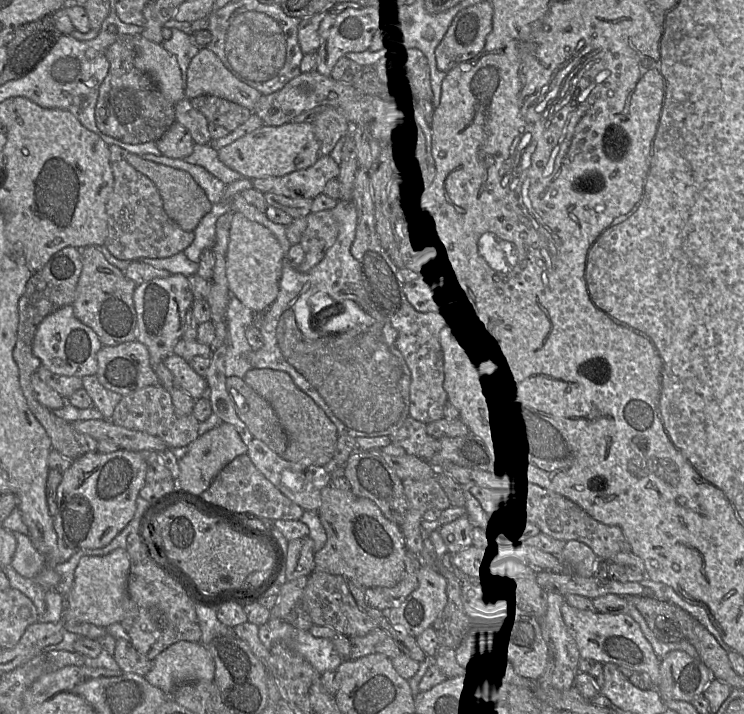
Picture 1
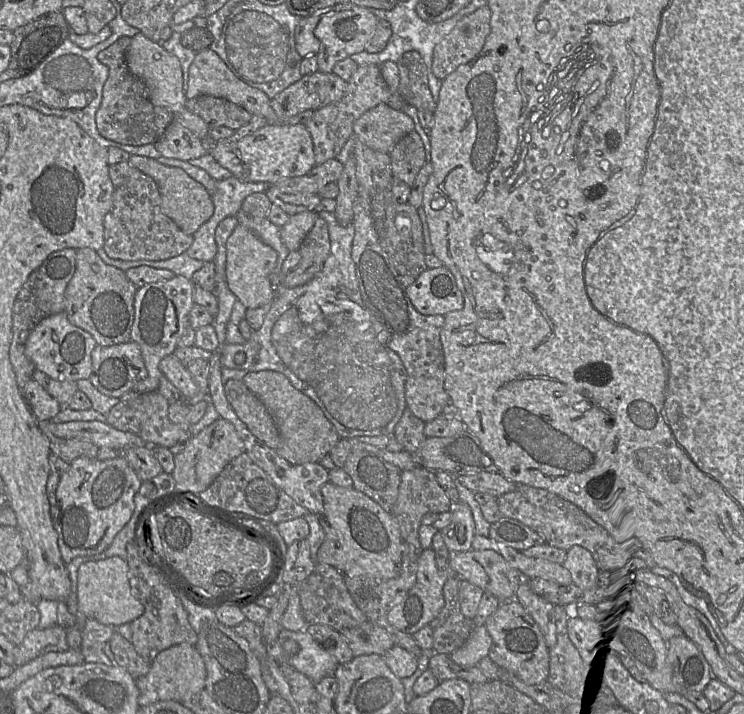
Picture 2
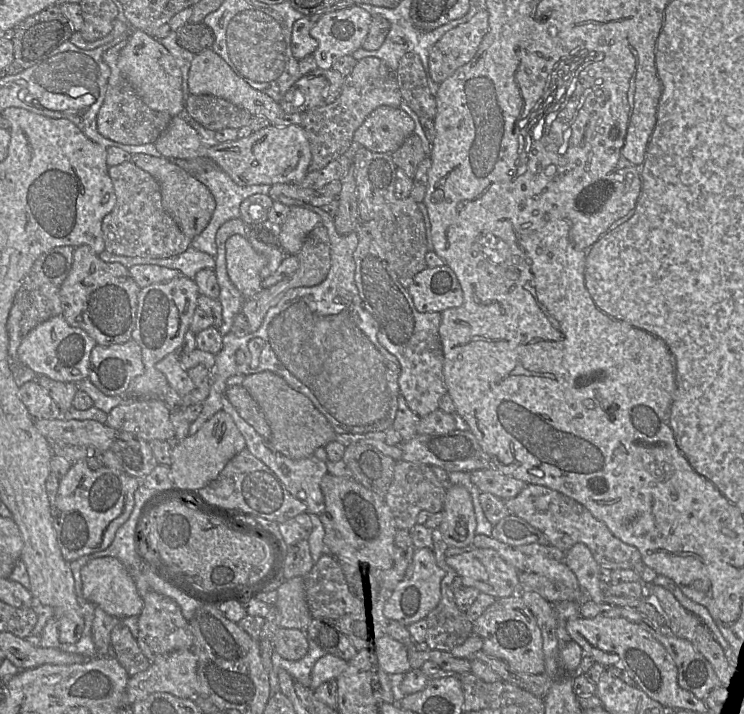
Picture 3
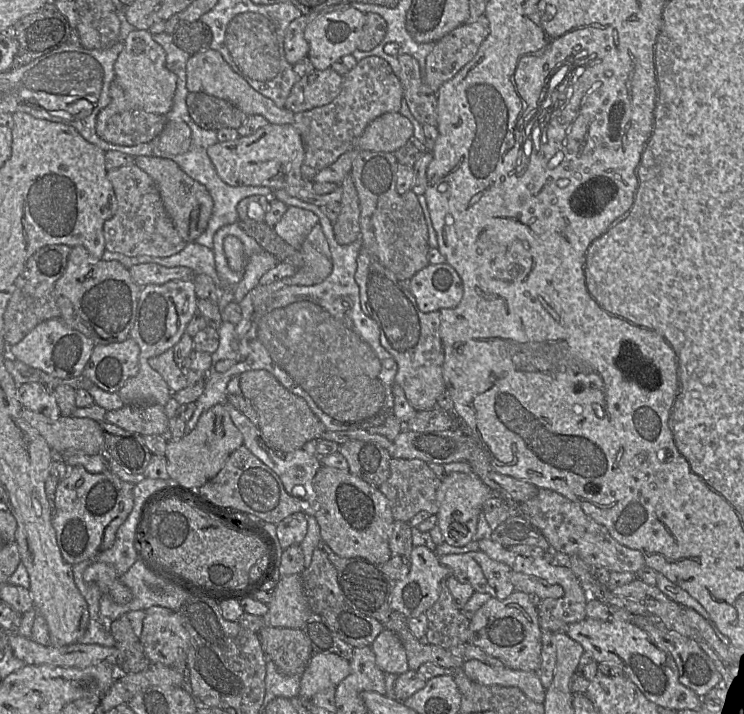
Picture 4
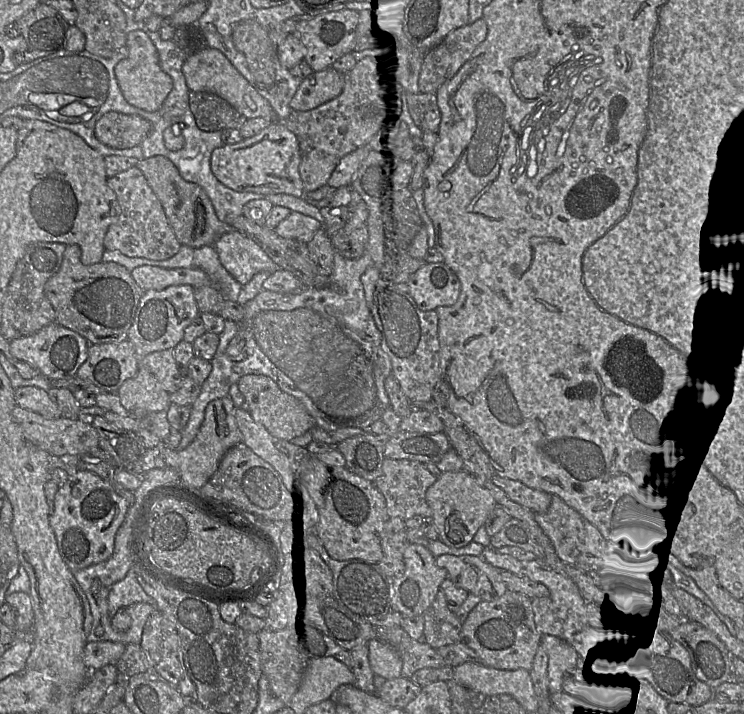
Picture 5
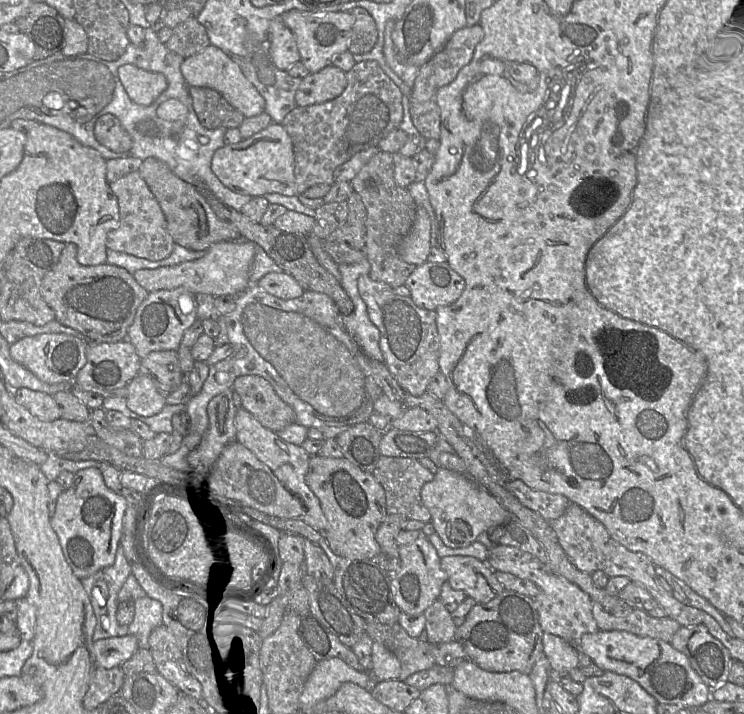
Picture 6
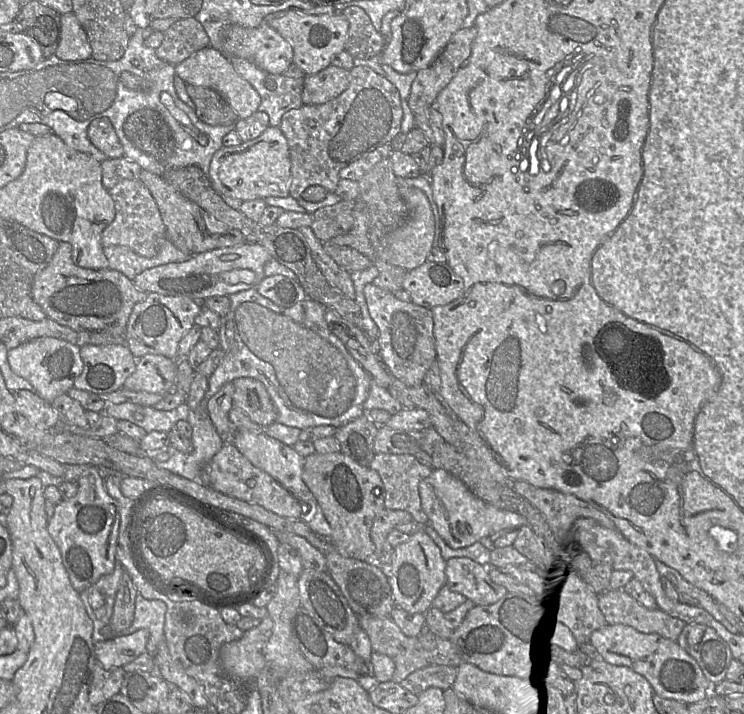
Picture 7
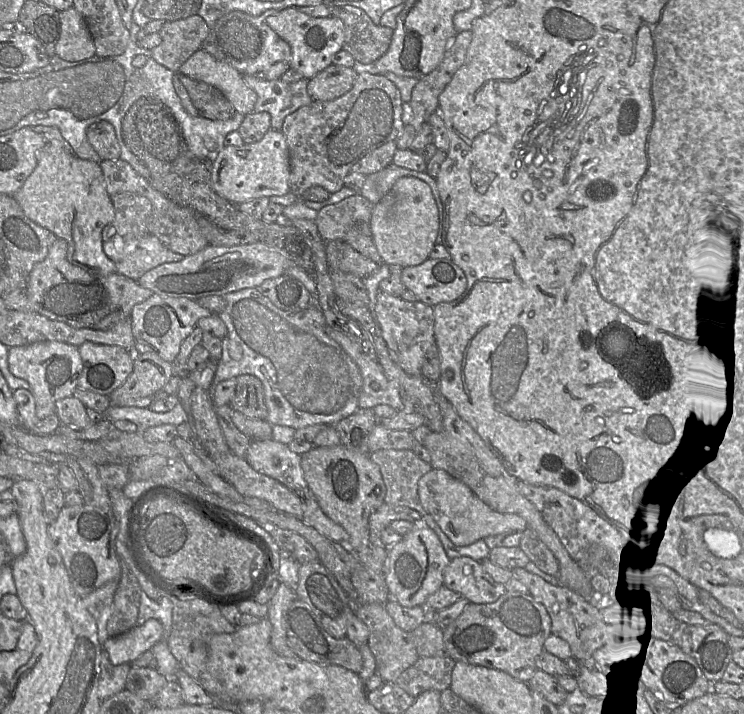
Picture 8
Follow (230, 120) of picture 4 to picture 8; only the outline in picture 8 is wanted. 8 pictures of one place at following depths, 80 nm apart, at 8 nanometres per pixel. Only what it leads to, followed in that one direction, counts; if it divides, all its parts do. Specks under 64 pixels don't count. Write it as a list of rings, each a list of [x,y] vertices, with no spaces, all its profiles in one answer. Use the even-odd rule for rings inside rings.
[[[176,73],[189,97],[198,111],[198,116],[210,120],[228,120],[236,110],[216,87],[205,82],[195,80],[181,73]]]

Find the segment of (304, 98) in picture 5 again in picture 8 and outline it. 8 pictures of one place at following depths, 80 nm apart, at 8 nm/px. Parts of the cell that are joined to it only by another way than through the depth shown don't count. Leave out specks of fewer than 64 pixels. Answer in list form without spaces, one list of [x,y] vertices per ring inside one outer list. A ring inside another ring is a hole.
[[[332,63],[308,80],[307,92],[313,100],[334,100],[353,87],[357,76],[353,67]]]

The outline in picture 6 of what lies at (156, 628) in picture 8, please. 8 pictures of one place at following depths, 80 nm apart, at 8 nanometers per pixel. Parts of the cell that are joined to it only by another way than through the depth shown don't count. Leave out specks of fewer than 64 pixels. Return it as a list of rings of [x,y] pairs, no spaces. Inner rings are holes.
[[[134,635],[103,638],[95,641],[92,647],[94,666],[106,669],[120,666],[139,649]]]

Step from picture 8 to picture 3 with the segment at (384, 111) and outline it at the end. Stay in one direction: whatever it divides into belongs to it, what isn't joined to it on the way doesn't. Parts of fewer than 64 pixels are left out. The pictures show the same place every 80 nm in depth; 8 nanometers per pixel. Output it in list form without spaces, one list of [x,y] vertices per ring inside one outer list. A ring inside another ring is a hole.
[[[376,57],[359,60],[352,72],[344,78],[340,95],[332,103],[303,112],[301,127],[309,140],[312,160],[308,172],[324,168],[329,162],[343,155],[353,142],[354,132],[366,117],[379,106],[400,107],[402,96],[396,71]]]

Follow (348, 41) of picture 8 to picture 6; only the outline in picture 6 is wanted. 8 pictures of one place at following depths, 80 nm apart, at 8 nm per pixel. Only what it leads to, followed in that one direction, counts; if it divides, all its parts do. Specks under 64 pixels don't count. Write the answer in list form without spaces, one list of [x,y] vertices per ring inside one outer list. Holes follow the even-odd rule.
[[[356,7],[350,11],[355,18],[348,51],[352,54],[364,54],[374,47],[378,39],[377,26],[370,13]]]

